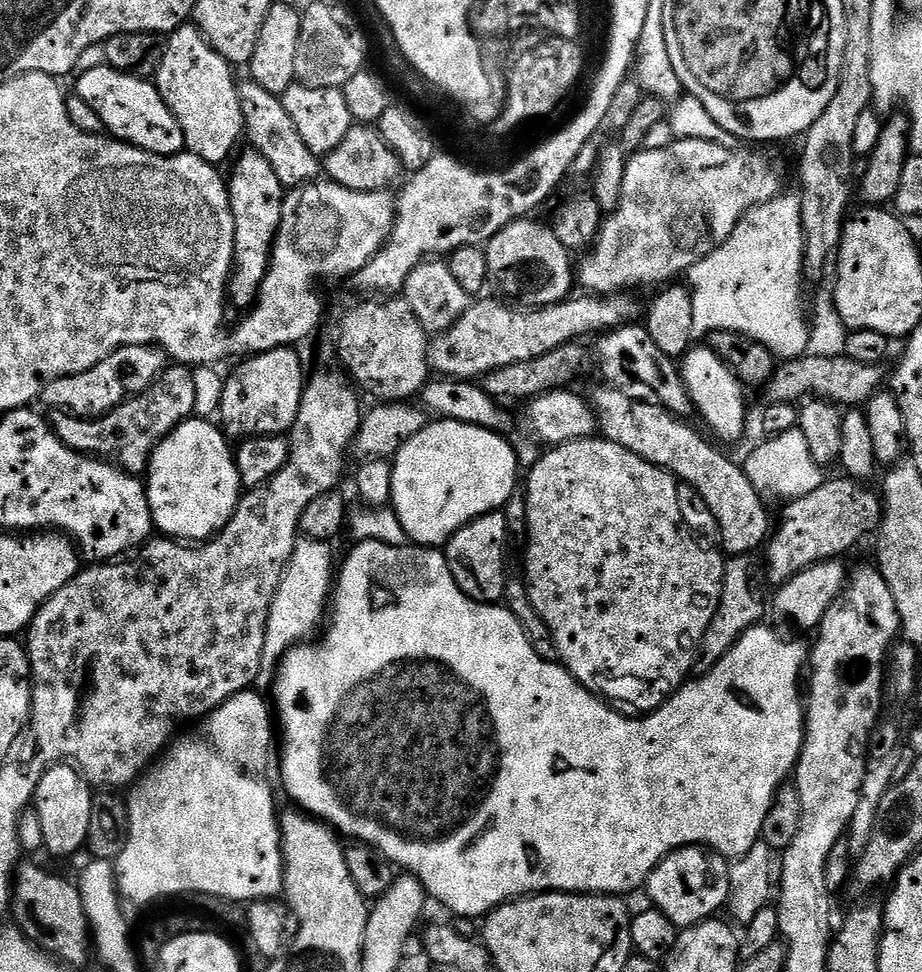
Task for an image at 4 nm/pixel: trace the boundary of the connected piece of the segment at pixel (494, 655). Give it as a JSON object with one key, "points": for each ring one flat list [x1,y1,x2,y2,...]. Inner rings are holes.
{"points":[[362,541,353,543,353,548,349,550,348,557,344,560,344,569,339,569,338,575,334,580,334,591,330,596,330,620,332,616,332,625,328,628,324,640,317,644,305,642,297,644,282,659,280,666,276,670,274,677,274,689,276,688,276,704,274,700,274,712,284,723,284,761,280,764,280,772,284,775,284,788,288,791,288,796,296,800,295,807,303,810,310,816,324,821,329,828,335,830,341,837,349,841,367,844,370,848,377,848,389,864,405,873,417,876,420,885,424,887,425,893,432,896,440,904,445,904,452,911,453,917,471,916,473,918,483,918,500,904,506,904,509,900,515,900,521,896,530,896,541,892,571,892,573,894,625,894,632,892,635,888,643,889,648,882,648,875,655,870,664,857,669,852,676,852,679,848,691,848,693,846,703,846,710,848,714,852,720,853,725,858,735,858,744,856,760,840,760,831,762,822,766,822,766,810,770,810,770,802,774,794,786,781,793,775,796,761,800,758,800,751,804,748,804,722,806,719,806,704,802,699,802,684,800,688,800,671,806,668,806,648,800,644,787,644,778,633,772,628,757,626,746,630,738,642,724,657,705,676,696,676,689,679,673,692,655,712,641,715,639,718,633,718,628,714,621,714,613,710,600,697,595,696,593,692,583,688,577,680,572,677,568,669,555,659,544,660,536,651,531,642,528,641,528,633,514,618,514,614,506,606,499,603,483,604,477,600,472,600,454,582,454,574,450,574,448,557,443,551,434,548,425,548,423,546,398,546,386,545,380,541],[424,608,424,633,408,632,416,624,416,615]]}

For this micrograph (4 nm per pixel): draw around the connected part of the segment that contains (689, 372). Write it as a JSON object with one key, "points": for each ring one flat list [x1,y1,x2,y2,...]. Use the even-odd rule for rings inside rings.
{"points":[[693,346,682,360,684,385,692,399,693,409,708,423,709,428,722,440,740,440,744,436,745,385,707,346]]}

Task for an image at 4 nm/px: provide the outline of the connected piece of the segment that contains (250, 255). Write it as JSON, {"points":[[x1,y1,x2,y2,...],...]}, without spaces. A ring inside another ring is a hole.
{"points":[[255,150,241,151,235,157,232,177,227,177,230,210,234,214,234,246,236,253,232,259,232,274,228,282,227,303,236,308,251,309,256,303,262,282,268,273,268,264,272,260,272,243,282,222,282,206,286,189,266,158],[240,156,240,157,239,157]]}

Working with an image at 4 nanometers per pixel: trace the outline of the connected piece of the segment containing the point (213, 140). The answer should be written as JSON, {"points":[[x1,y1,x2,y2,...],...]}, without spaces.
{"points":[[186,22,167,37,162,66,158,66,154,77,156,89,162,94,170,114,174,114,178,126,182,126,185,149,207,164,223,165,223,160,237,151,236,143,245,135,238,76,232,72,235,72,233,65,228,64,226,58,222,58,222,54,218,54,218,50,210,46,210,42,196,28,195,23]]}

